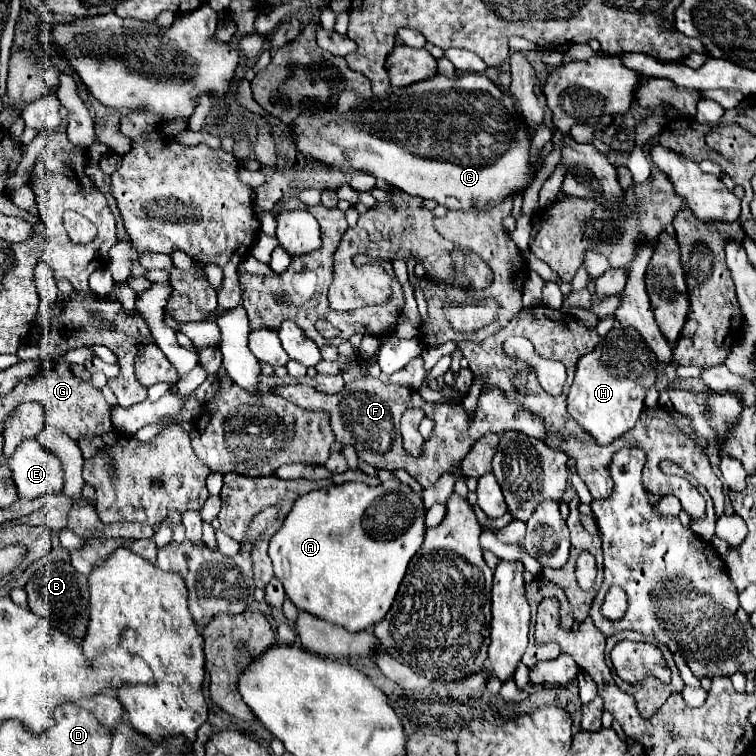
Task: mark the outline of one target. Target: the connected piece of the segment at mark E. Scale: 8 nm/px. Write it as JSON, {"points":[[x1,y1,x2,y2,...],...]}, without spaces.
{"points":[[26,440,12,458,6,460,12,468,14,484,24,500,36,500,48,494,60,494,64,488,62,464,54,454,42,450,38,440]]}

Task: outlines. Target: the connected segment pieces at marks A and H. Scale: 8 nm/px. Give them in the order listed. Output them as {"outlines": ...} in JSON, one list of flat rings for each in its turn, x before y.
{"outlines":[[[386,480,378,486,344,482,306,492,294,502,280,530,270,538,270,560,276,568,276,578,282,582,286,596,300,612,314,614,316,618,346,628,348,632,372,628,390,610,408,562,424,542,424,516,426,508,422,496,400,480]],[[612,328,602,342,586,356,582,356,576,364,576,376,568,394,568,414,602,446,620,438,624,432,632,430,644,410,646,392,656,382,656,354,646,346,644,338,634,328]]]}

